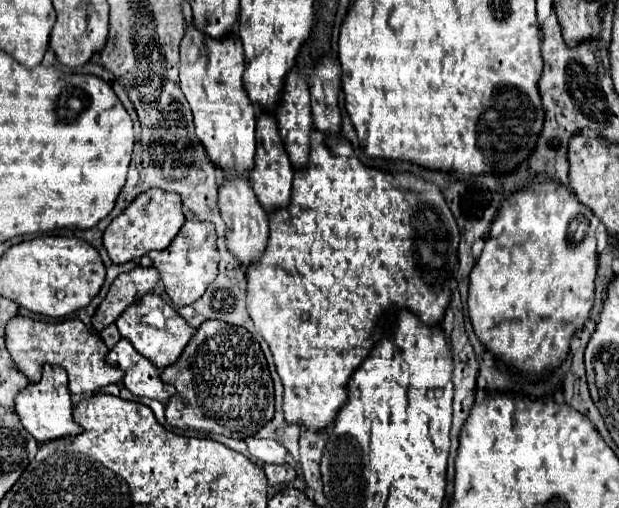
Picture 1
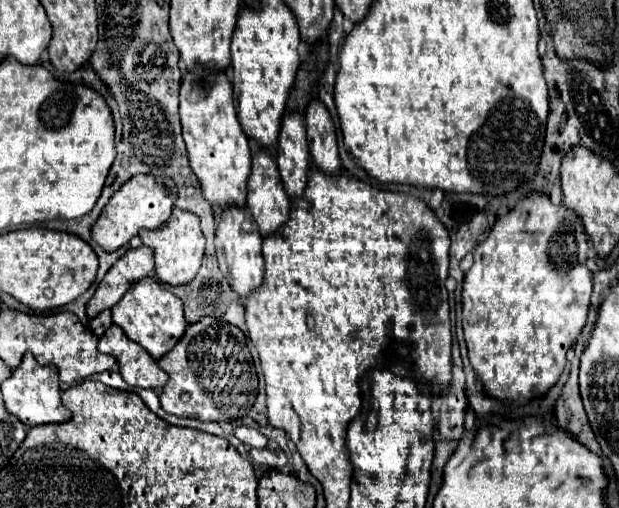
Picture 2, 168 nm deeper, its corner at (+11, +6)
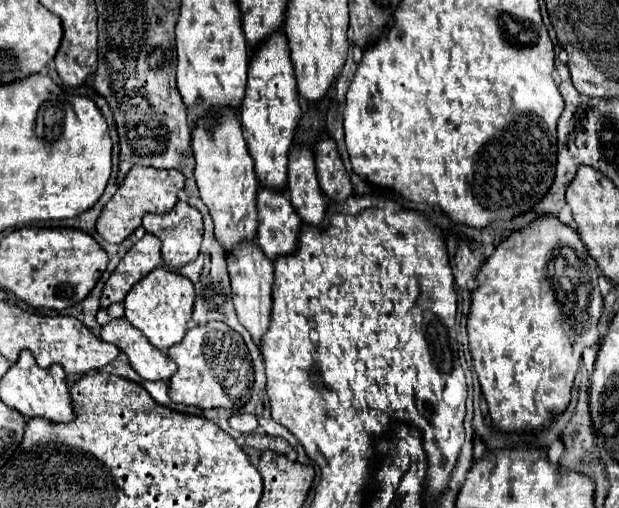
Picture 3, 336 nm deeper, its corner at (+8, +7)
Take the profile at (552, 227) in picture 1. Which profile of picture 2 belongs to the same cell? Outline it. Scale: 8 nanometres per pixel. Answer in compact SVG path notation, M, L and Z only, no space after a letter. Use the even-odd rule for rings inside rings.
M534 191L522 197L506 217L500 217L488 237L474 249L474 265L462 283L462 327L468 357L490 397L522 401L544 395L566 365L566 351L580 335L592 293L592 275L586 267L588 237L574 211L552 205L546 193Z

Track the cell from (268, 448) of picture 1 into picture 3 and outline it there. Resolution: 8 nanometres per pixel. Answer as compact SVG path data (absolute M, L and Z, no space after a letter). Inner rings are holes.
M235 412L229 418L229 426L241 434L253 434L257 430L257 418L253 414L245 414L245 412Z

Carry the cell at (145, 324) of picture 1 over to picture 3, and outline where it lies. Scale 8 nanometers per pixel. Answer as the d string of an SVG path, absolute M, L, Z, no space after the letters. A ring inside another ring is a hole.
M155 268L151 274L139 280L127 294L125 318L135 328L139 328L155 348L165 350L185 336L187 322L191 320L193 312L193 300L195 290L191 280L187 280L187 276L181 276L169 268Z

